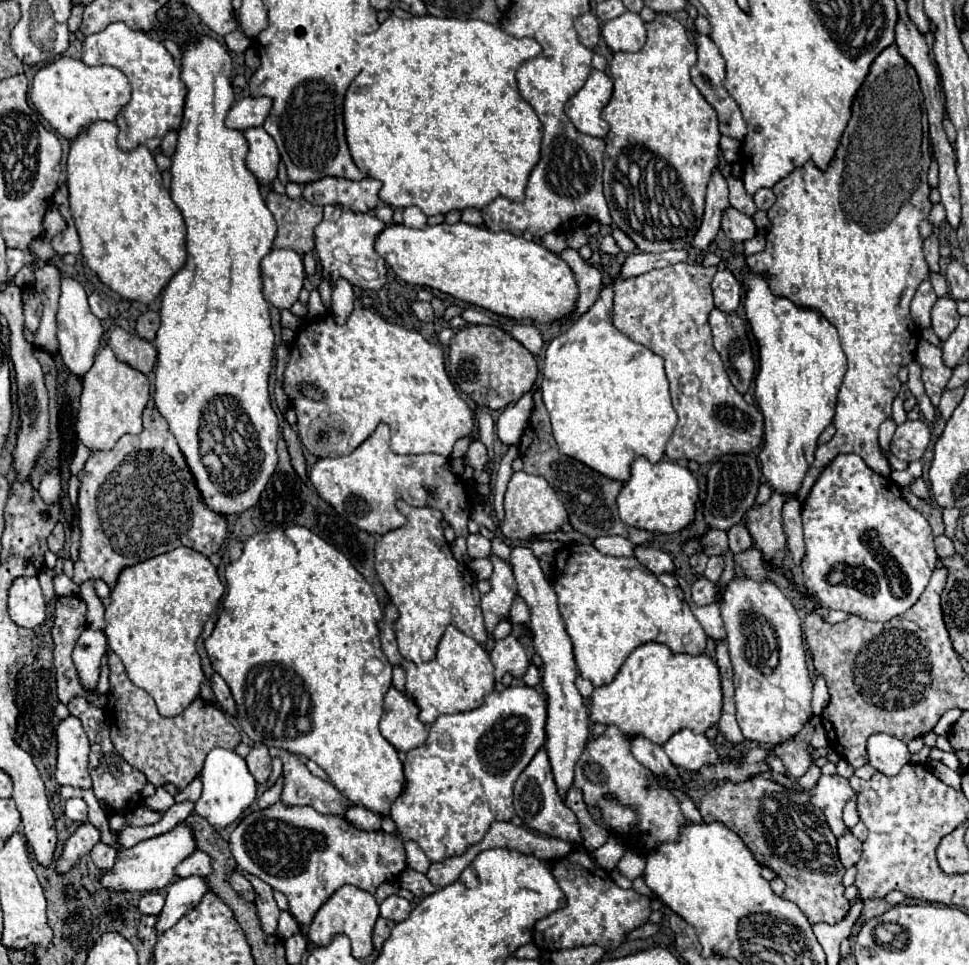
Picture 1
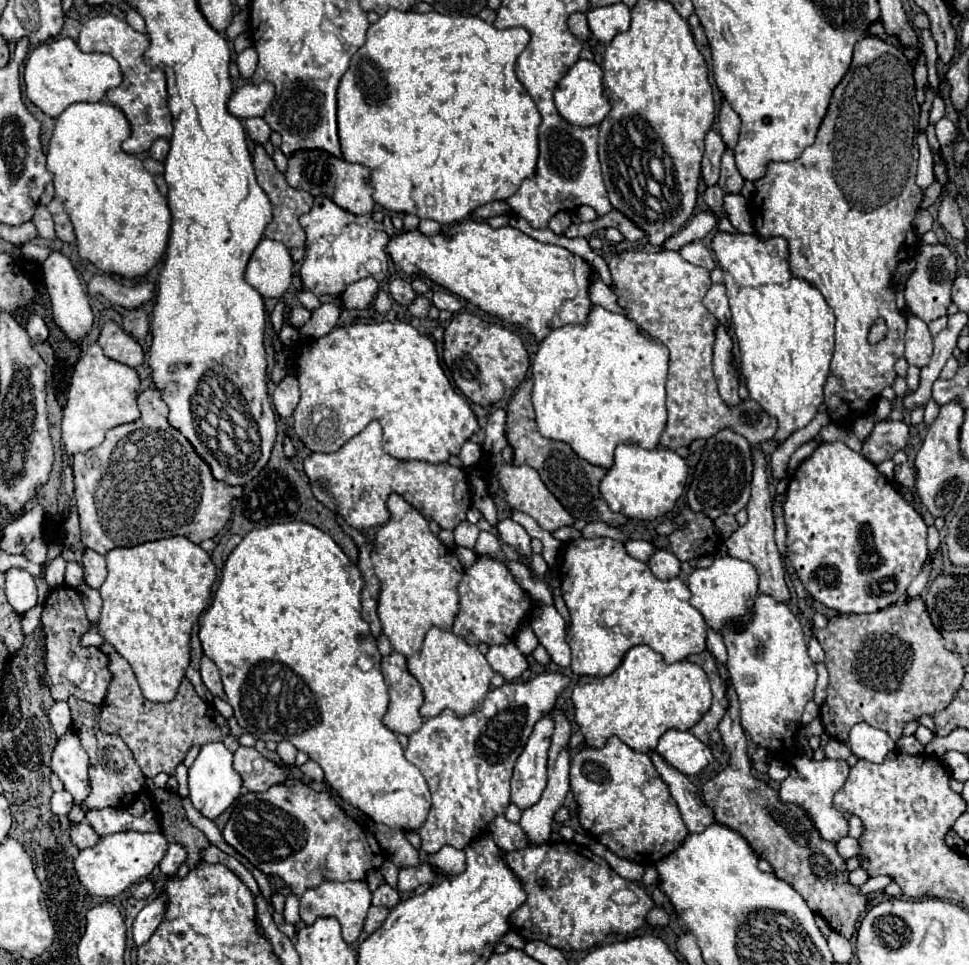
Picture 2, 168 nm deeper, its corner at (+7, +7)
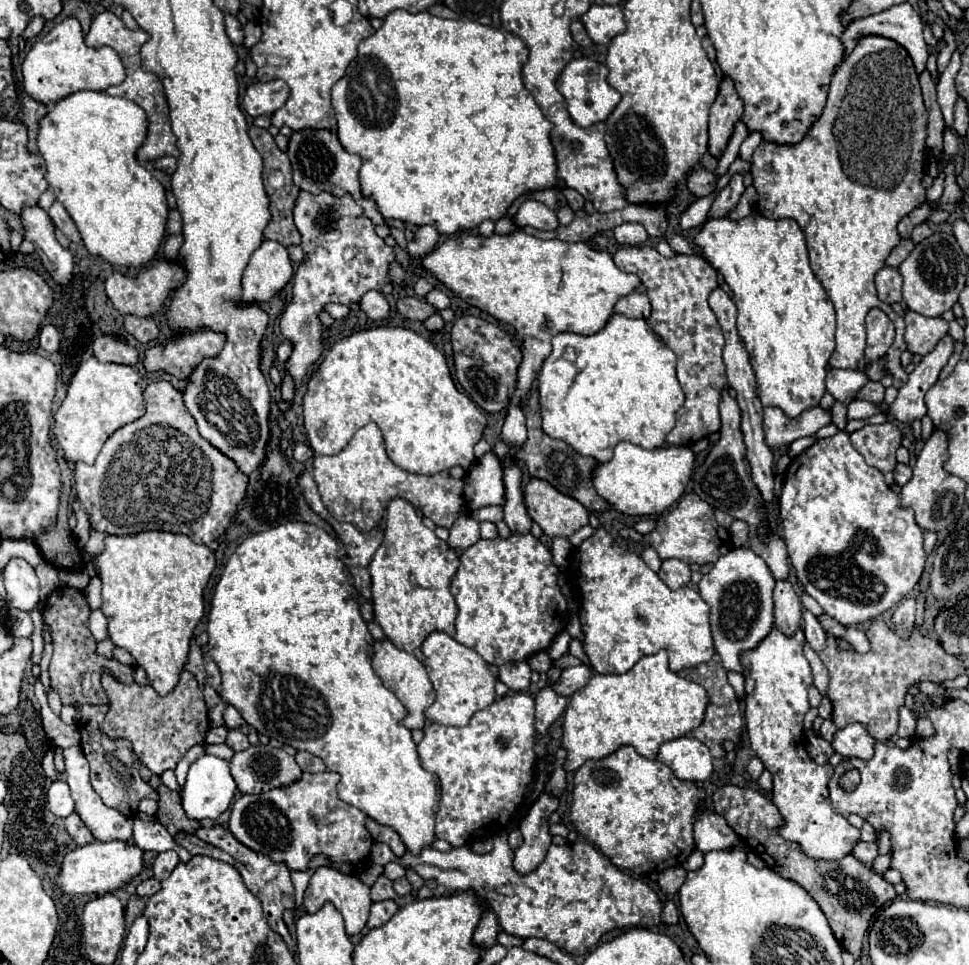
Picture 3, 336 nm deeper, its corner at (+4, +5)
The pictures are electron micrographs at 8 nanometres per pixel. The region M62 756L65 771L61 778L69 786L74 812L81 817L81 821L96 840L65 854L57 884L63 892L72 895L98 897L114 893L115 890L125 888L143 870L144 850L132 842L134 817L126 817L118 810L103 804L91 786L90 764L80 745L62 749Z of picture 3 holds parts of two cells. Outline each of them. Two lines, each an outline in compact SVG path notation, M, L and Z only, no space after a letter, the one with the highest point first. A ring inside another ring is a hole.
M80 745L62 749L62 756L65 771L61 778L69 786L71 799L74 801L74 812L81 817L81 821L85 823L94 838L103 842L113 840L132 841L134 817L126 817L118 810L108 808L103 804L100 796L91 786L90 764Z
M96 839L91 844L78 846L65 854L57 884L63 892L72 895L98 897L114 893L115 890L125 888L127 883L143 870L143 851L132 841L103 842Z

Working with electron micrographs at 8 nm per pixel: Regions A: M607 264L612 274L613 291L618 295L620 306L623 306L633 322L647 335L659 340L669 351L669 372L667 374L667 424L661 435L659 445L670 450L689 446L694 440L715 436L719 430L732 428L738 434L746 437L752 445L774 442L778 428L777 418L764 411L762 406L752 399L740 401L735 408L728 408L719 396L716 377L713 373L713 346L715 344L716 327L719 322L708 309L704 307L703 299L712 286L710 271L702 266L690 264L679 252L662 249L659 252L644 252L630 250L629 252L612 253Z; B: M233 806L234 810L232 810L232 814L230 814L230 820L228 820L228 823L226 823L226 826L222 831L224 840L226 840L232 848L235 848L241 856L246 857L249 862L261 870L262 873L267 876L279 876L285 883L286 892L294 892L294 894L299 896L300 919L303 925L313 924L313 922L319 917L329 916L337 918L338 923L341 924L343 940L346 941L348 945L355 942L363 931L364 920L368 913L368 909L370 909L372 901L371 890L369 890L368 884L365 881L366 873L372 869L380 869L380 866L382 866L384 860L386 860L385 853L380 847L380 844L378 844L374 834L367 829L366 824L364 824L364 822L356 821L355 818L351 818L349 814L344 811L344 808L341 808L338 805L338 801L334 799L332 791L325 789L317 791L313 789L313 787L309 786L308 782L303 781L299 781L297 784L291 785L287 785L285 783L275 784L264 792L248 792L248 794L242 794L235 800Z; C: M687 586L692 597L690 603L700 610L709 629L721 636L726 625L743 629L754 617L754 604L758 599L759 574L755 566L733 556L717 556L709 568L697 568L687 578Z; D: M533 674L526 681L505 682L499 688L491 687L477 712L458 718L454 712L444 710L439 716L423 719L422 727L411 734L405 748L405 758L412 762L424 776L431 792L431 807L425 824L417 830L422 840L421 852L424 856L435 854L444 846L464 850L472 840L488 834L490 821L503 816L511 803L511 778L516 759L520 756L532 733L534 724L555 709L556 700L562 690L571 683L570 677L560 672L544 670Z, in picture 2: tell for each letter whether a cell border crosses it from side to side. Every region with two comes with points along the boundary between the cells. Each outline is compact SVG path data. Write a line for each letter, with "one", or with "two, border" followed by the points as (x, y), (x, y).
A: one
B: two, border (364, 880), (339, 881), (325, 879), (314, 887), (309, 887), (299, 897)
C: one
D: one

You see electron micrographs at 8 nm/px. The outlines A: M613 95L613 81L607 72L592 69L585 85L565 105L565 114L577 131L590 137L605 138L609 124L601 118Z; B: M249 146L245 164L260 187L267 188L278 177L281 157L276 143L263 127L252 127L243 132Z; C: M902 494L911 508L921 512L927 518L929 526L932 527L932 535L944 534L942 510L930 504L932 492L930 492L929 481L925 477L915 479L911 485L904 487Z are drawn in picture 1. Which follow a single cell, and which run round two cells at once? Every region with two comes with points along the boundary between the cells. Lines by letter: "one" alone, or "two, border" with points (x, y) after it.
A: one
B: one
C: two, border (909, 486), (918, 497), (929, 502)

